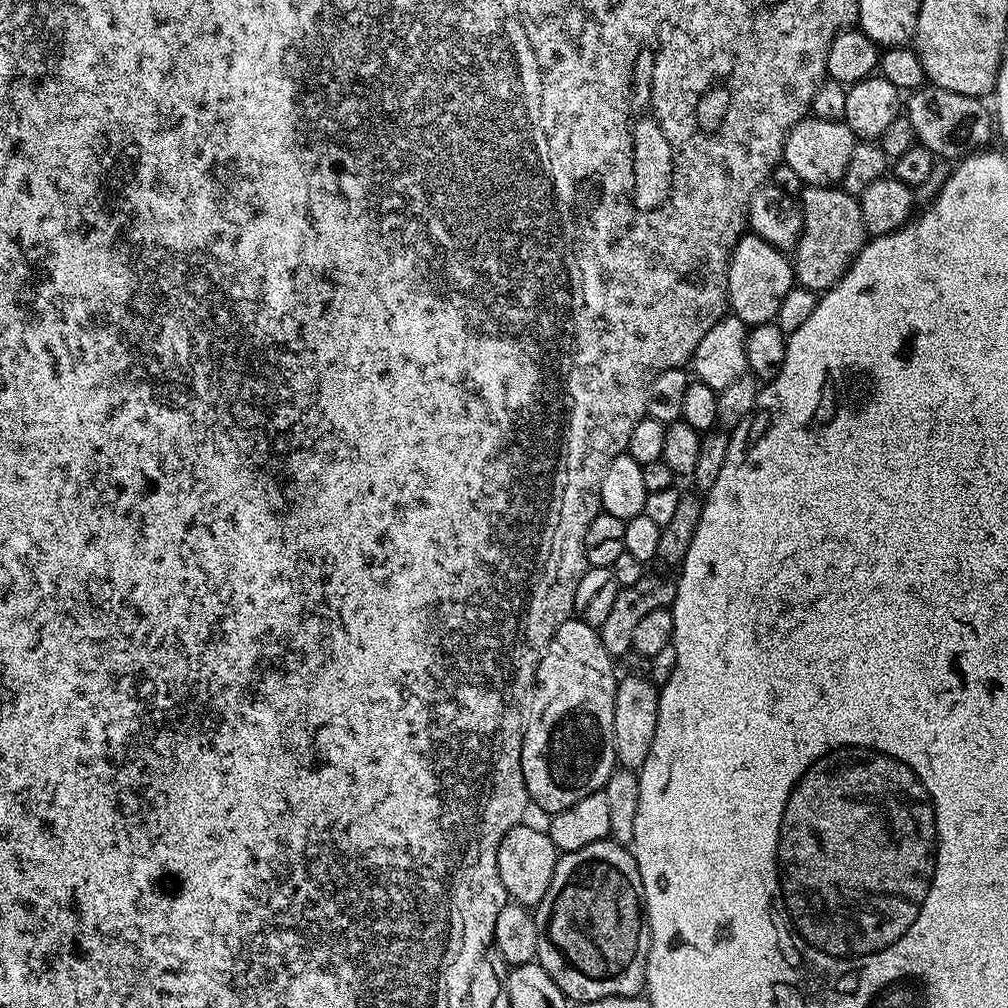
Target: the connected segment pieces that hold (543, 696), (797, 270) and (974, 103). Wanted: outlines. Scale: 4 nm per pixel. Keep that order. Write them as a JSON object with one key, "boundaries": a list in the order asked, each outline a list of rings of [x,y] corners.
{"boundaries":[[[[569,618],[566,622],[562,622],[552,635],[552,640],[548,643],[548,649],[540,657],[540,664],[536,668],[534,687],[526,704],[526,723],[523,725],[524,741],[522,742],[520,761],[522,762],[522,774],[531,803],[535,807],[537,804],[542,811],[548,812],[547,814],[555,814],[566,810],[570,806],[574,806],[574,802],[582,802],[582,798],[586,798],[586,794],[601,791],[610,778],[610,774],[617,767],[616,751],[614,750],[614,698],[616,697],[618,675],[616,676],[615,670],[612,669],[612,664],[614,664],[613,657],[609,656],[602,646],[599,631],[591,628],[588,624],[583,624],[579,618]]],[[[808,186],[800,192],[798,203],[804,214],[804,228],[800,231],[800,239],[794,249],[794,280],[799,287],[823,294],[843,278],[853,258],[865,246],[866,233],[860,201],[840,186]]],[[[925,86],[915,89],[912,96],[906,100],[906,115],[912,123],[913,137],[924,148],[932,151],[933,157],[956,156],[960,158],[965,153],[971,154],[983,149],[984,144],[991,136],[994,136],[994,120],[984,109],[983,99],[967,96],[966,94],[954,94],[954,90],[942,90],[935,86]]]]}

